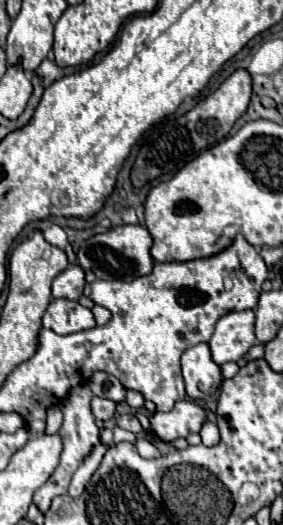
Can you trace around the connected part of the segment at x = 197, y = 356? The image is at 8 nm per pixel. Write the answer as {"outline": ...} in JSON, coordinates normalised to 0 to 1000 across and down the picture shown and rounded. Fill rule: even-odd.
{"outline":[[[696,653],[661,661],[640,676],[640,703],[654,718],[661,752],[689,764],[710,764],[767,745],[788,726],[781,699],[746,684],[731,653]]]}

